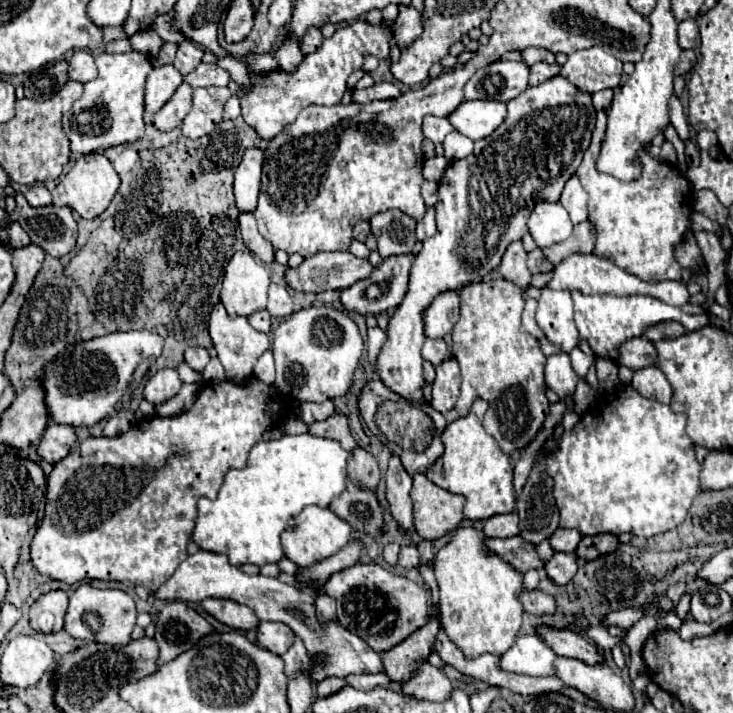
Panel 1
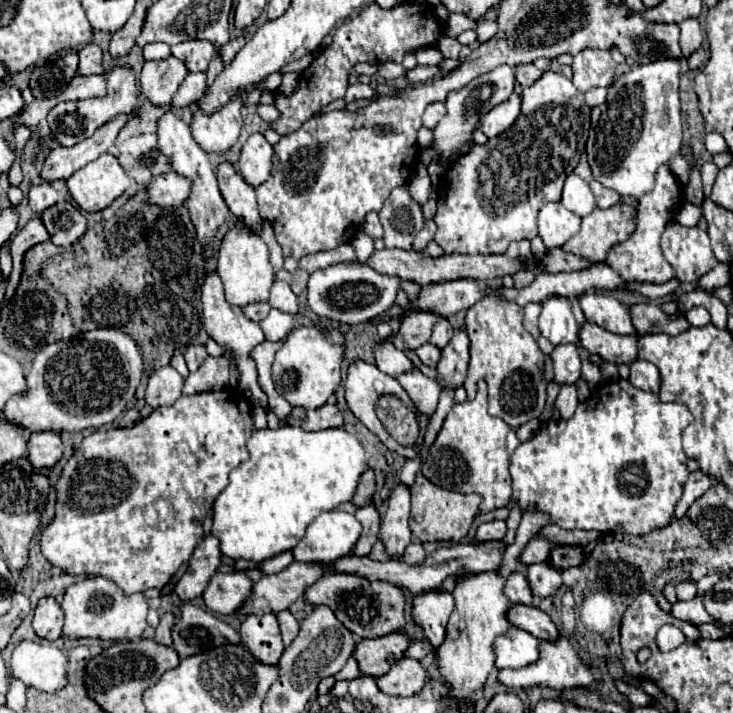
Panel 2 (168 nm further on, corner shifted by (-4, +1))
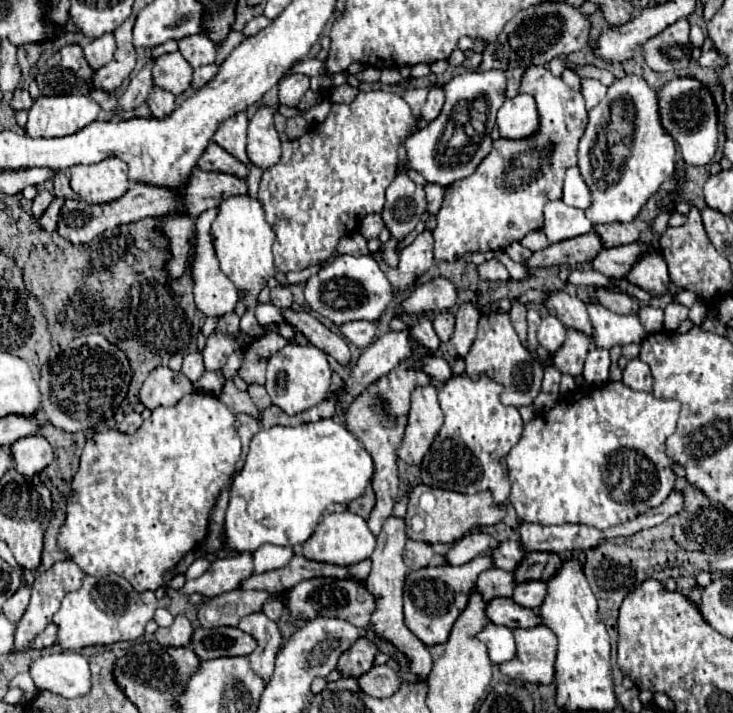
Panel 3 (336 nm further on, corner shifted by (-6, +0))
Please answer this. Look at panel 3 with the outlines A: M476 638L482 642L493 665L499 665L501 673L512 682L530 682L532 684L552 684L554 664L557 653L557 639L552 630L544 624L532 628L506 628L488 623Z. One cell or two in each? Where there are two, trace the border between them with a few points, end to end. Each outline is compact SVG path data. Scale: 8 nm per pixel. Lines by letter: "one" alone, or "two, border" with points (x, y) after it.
A: two, border (511, 629), (515, 642), (515, 654), (509, 660), (503, 661), (499, 665)

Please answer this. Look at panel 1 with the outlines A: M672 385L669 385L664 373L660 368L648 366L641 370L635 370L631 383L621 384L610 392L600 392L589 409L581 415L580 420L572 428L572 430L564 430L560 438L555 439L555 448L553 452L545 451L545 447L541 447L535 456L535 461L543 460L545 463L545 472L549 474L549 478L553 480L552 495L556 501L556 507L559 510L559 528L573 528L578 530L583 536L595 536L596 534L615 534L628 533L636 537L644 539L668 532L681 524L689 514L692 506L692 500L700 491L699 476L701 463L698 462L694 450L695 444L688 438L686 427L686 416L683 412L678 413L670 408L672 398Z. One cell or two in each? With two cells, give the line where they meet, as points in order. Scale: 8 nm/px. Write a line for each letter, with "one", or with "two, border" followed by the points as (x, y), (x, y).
A: two, border (631, 383), (645, 397), (655, 398), (668, 405)

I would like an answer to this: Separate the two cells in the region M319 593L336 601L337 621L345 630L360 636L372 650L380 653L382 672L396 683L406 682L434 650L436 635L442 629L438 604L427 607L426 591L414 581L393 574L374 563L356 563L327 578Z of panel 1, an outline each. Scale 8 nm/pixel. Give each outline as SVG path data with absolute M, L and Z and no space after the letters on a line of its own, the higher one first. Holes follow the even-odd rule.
M356 563L327 578L319 593L336 601L337 621L381 653L400 644L430 619L426 591L414 581L374 563Z
M438 604L429 609L430 619L400 644L380 653L382 672L396 683L406 682L434 650L436 635L442 629Z

